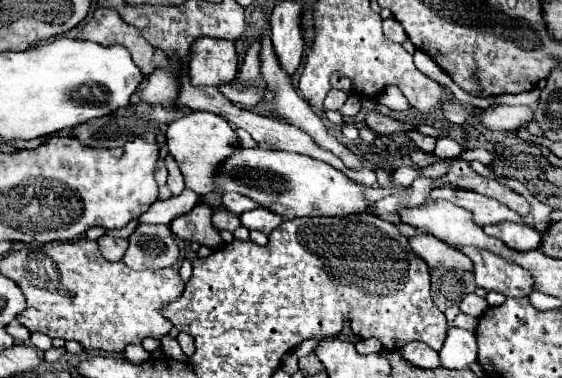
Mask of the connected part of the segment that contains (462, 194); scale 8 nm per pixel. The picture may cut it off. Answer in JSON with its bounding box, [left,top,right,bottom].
[428,187,524,227]

